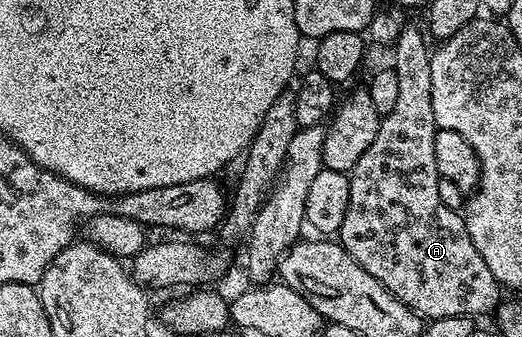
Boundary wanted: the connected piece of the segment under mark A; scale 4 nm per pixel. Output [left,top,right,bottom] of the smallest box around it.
[336,26,504,320]

